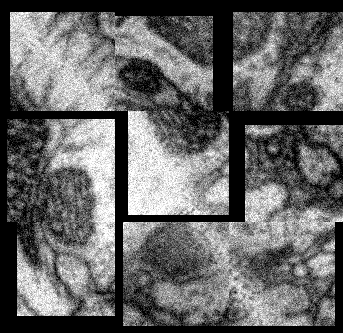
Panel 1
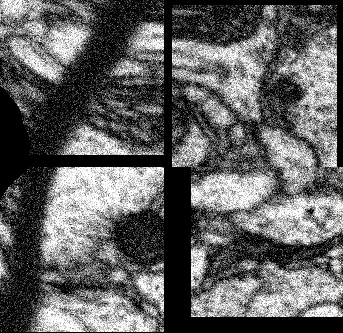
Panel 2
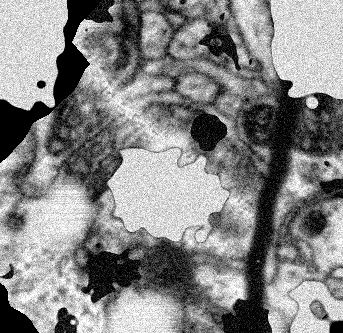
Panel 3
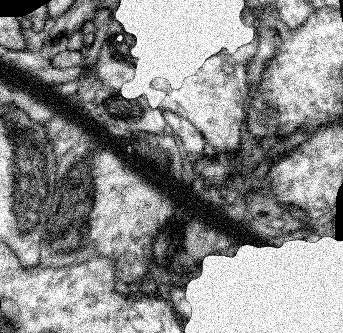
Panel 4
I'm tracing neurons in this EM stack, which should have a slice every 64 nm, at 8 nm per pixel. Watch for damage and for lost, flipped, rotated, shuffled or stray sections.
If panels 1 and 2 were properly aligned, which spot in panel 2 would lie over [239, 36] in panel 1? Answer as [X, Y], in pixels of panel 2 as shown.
[229, 21]

